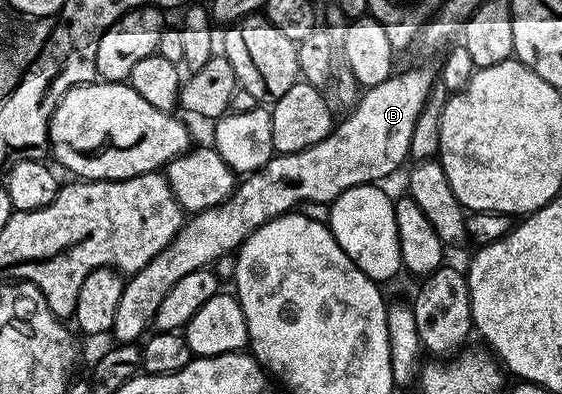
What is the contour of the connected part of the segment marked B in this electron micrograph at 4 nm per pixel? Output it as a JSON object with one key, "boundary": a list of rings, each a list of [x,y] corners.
{"boundary":[[[426,65],[404,73],[395,72],[384,79],[384,83],[366,89],[357,105],[343,116],[346,118],[343,121],[341,118],[320,143],[304,151],[277,154],[264,167],[245,174],[235,184],[234,194],[228,200],[183,220],[182,230],[174,236],[170,246],[123,284],[120,303],[116,306],[113,340],[137,342],[153,326],[164,295],[168,295],[184,275],[213,266],[220,255],[235,252],[248,235],[264,223],[306,207],[302,205],[329,206],[341,193],[348,191],[348,187],[385,182],[385,177],[392,176],[408,161],[416,119],[420,119],[420,111],[424,111],[424,103],[435,83],[435,70],[433,73]]]}

